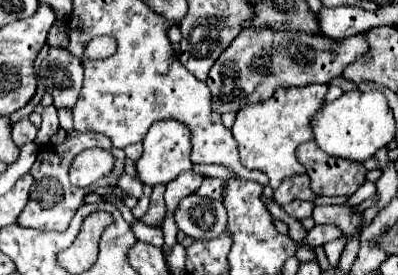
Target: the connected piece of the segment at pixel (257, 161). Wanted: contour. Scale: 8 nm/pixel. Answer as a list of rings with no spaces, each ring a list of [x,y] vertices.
[[[311,83],[305,87],[289,87],[285,91],[275,91],[273,99],[259,105],[243,107],[237,113],[233,125],[233,137],[239,143],[239,159],[247,169],[263,171],[269,177],[269,185],[277,189],[283,179],[305,173],[305,167],[297,161],[295,149],[313,139],[311,121],[325,103],[327,85]]]

